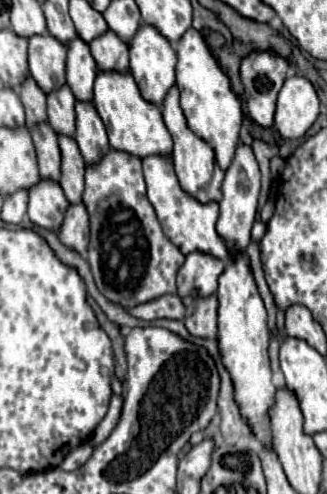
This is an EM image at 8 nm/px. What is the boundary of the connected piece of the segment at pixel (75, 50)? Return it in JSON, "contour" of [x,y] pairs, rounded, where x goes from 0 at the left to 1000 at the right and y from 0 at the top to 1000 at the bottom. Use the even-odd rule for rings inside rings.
{"contour":[[[232,75],[208,91],[208,119],[202,119],[202,160],[208,176],[220,180],[239,204],[281,204],[287,200],[287,160],[294,160],[294,128],[275,111],[269,91]]]}

